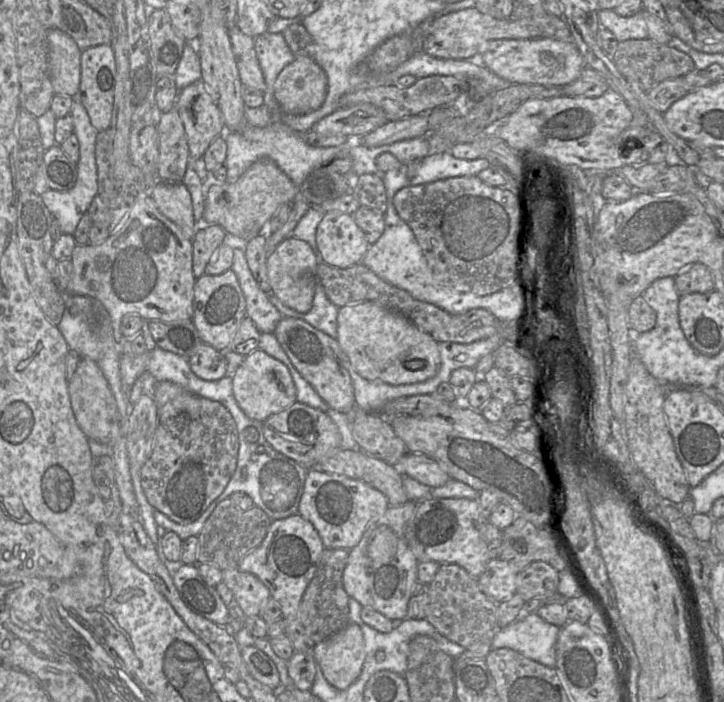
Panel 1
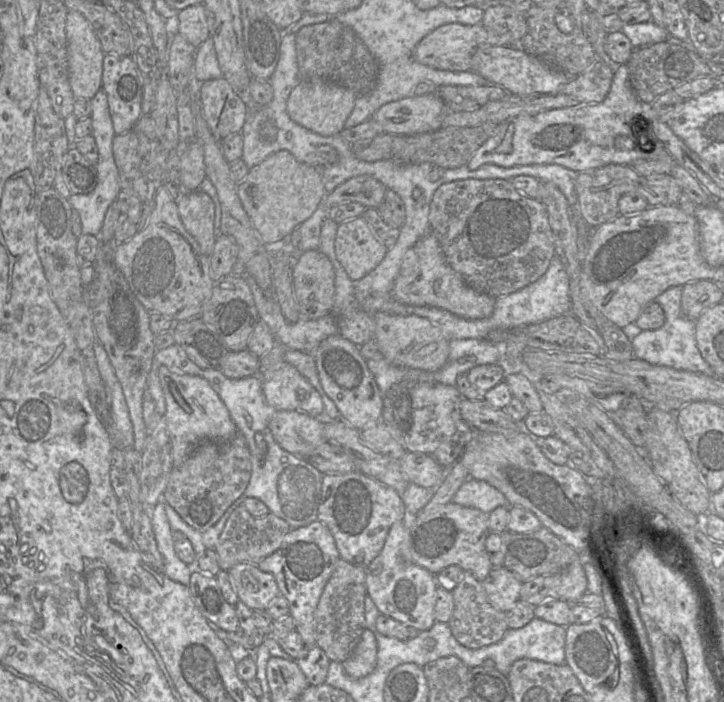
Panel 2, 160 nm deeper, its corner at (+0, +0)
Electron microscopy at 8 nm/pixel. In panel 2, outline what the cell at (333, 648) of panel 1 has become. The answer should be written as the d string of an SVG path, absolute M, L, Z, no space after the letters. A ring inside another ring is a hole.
M366 629L352 653L342 663L345 673L351 678L360 679L373 672L377 663L377 641L374 633Z

